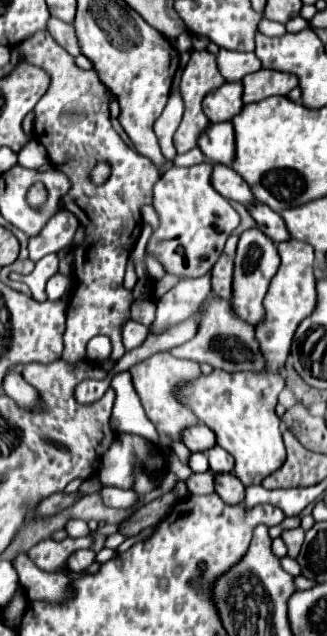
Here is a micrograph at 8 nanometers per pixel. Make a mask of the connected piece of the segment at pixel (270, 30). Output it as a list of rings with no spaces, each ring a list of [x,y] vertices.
[[[262,20],[260,22],[260,32],[264,34],[264,36],[284,36],[286,34],[286,28],[284,28],[284,24],[276,24],[276,22],[272,22],[272,20]]]

